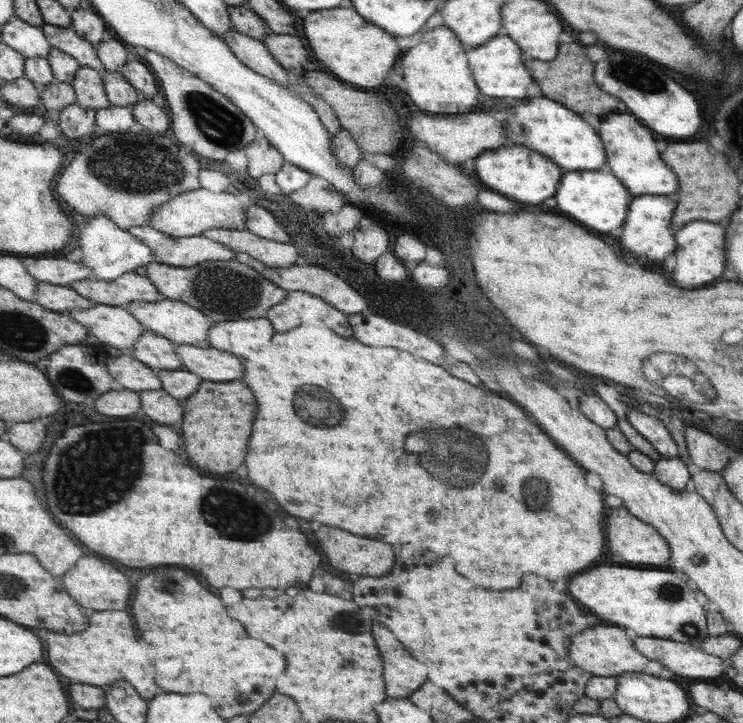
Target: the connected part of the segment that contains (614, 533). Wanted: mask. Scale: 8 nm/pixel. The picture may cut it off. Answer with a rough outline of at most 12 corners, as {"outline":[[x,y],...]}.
{"outline":[[609,508],[612,562],[668,566],[671,549],[653,525]]}

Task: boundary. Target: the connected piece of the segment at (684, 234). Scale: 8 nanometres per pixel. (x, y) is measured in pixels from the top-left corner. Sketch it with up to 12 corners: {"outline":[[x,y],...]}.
{"outline":[[724,223],[676,229],[680,288],[700,288],[724,268]]}

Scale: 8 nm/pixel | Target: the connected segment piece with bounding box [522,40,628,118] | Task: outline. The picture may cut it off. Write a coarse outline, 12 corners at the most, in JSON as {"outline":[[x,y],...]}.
{"outline":[[584,46],[524,56],[544,97],[603,118],[628,108],[602,89]]}

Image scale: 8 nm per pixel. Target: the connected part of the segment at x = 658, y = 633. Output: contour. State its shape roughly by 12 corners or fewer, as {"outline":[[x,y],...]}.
{"outline":[[598,566],[569,593],[635,636],[699,647],[707,612],[678,570]]}

